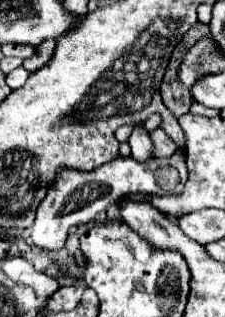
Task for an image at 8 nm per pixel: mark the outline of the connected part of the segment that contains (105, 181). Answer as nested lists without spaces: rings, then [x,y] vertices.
[[[179,149],[173,157],[167,159],[149,159],[149,161],[135,161],[133,157],[115,157],[109,163],[99,165],[93,171],[79,171],[79,169],[67,169],[61,167],[55,175],[55,181],[49,185],[47,189],[47,197],[41,201],[39,209],[37,209],[37,217],[33,223],[33,243],[43,247],[43,249],[61,249],[65,245],[67,239],[67,231],[71,225],[85,225],[89,221],[93,221],[101,211],[105,211],[109,205],[117,203],[123,195],[131,195],[131,193],[147,193],[147,195],[179,195],[183,191],[187,183],[187,163],[185,163],[185,151]]]

